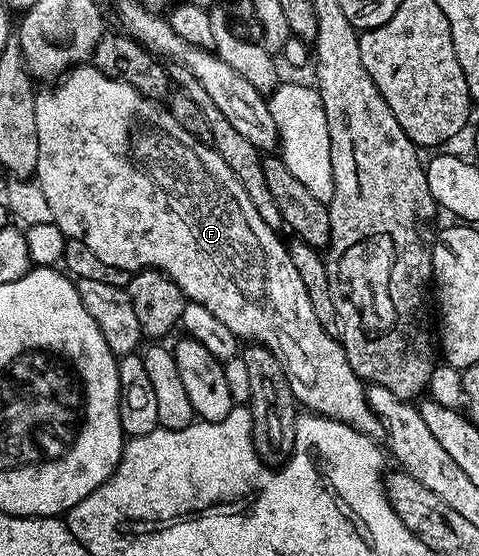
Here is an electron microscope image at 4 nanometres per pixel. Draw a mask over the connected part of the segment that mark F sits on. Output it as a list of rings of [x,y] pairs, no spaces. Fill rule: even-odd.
[[[76,66],[62,77],[61,82],[54,86],[47,86],[44,90],[36,91],[35,105],[37,106],[37,170],[34,179],[41,186],[41,194],[45,194],[45,202],[49,202],[49,210],[53,210],[53,221],[58,226],[67,240],[80,240],[101,258],[101,262],[108,266],[121,266],[121,270],[129,273],[140,272],[143,268],[155,268],[158,272],[166,274],[192,304],[205,306],[209,314],[214,314],[240,341],[263,344],[271,349],[271,353],[279,359],[285,374],[289,378],[289,386],[293,390],[296,401],[303,404],[308,413],[316,416],[328,416],[334,420],[340,420],[346,424],[352,424],[358,432],[364,432],[366,436],[379,438],[384,435],[383,421],[376,416],[375,411],[367,401],[367,388],[364,381],[349,366],[349,358],[345,354],[342,344],[336,337],[328,334],[317,322],[313,315],[313,306],[309,306],[309,294],[305,294],[305,286],[293,266],[293,258],[289,258],[287,244],[279,241],[280,233],[274,228],[265,226],[261,214],[249,202],[249,194],[241,186],[241,182],[225,166],[222,158],[215,153],[210,144],[202,144],[189,130],[184,130],[173,118],[173,114],[160,101],[150,100],[148,96],[142,96],[129,82],[120,80],[117,76],[107,76],[100,68],[94,66]]]

